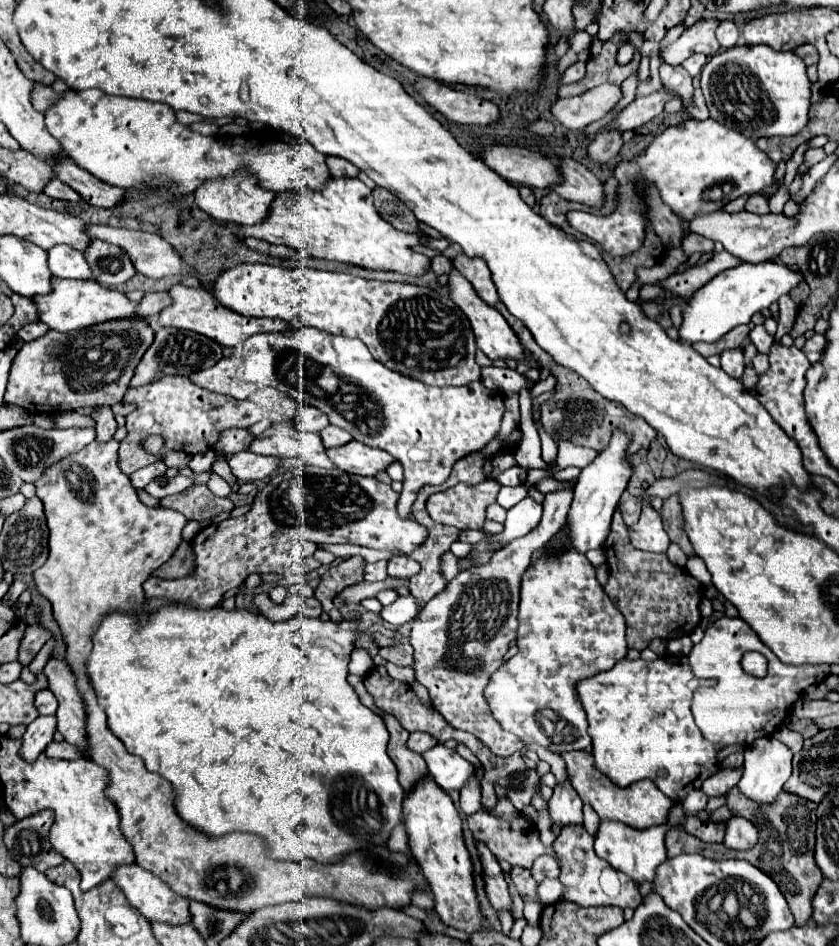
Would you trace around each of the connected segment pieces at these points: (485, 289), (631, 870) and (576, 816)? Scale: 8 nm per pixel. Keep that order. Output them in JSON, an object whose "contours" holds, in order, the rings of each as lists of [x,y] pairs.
{"contours":[[[[460,255],[456,257],[454,261],[454,267],[472,283],[474,291],[478,293],[478,297],[482,301],[486,301],[488,305],[496,305],[500,301],[500,295],[498,295],[498,289],[494,287],[494,279],[492,279],[492,273],[488,269],[488,265],[482,261],[482,259],[470,259],[466,255]]],[[[676,803],[669,812],[667,823],[656,825],[656,827],[648,827],[648,829],[632,829],[630,825],[622,825],[618,821],[602,821],[596,833],[596,841],[594,841],[594,851],[598,857],[602,857],[604,861],[608,861],[614,869],[626,873],[632,881],[636,881],[638,885],[642,883],[654,883],[654,875],[658,865],[664,863],[666,855],[666,845],[664,845],[664,837],[666,831],[670,827],[676,826],[685,819],[685,814],[680,803]]],[[[570,781],[556,783],[554,795],[548,801],[546,811],[552,823],[560,823],[564,827],[570,823],[582,823],[582,801],[578,793],[572,789]]]]}

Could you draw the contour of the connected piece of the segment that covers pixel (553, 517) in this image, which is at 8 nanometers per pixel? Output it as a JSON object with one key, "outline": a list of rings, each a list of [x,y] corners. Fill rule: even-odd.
{"outline":[[[572,489],[548,493],[542,503],[542,519],[530,535],[514,539],[514,543],[502,547],[486,565],[460,571],[438,597],[424,605],[422,615],[418,615],[412,625],[410,645],[414,647],[416,681],[428,689],[434,707],[452,727],[472,733],[492,751],[512,755],[524,747],[522,739],[504,731],[494,715],[490,715],[490,707],[486,707],[484,699],[484,687],[490,673],[502,665],[510,641],[516,639],[520,583],[524,571],[530,567],[532,553],[542,549],[542,543],[546,545],[562,527],[570,503]]]}

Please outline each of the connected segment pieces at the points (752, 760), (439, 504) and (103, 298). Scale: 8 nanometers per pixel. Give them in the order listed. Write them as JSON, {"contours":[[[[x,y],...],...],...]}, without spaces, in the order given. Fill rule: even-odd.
{"contours":[[[[762,737],[762,739],[756,739],[744,751],[744,773],[738,781],[738,787],[746,797],[750,797],[756,803],[772,803],[782,791],[786,779],[790,777],[790,771],[792,771],[790,747],[780,743],[776,737]]],[[[484,479],[482,483],[478,485],[466,485],[466,483],[458,483],[446,491],[438,491],[434,495],[428,497],[426,501],[426,509],[430,513],[430,517],[438,523],[450,523],[452,527],[458,527],[458,529],[482,529],[482,523],[484,523],[484,507],[490,503],[490,493],[478,493],[478,491],[490,491],[494,489],[498,493],[500,489],[500,483],[496,479]]],[[[52,277],[52,291],[50,295],[36,295],[32,301],[38,309],[38,317],[42,323],[46,323],[50,329],[68,333],[74,329],[84,329],[96,323],[104,323],[110,319],[120,317],[136,317],[136,303],[128,301],[126,295],[106,289],[98,285],[96,281],[80,281],[80,279],[54,279]]]]}

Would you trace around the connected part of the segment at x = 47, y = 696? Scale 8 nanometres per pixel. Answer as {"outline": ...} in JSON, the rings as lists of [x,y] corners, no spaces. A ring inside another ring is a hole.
{"outline":[[[42,689],[34,695],[34,705],[40,711],[40,715],[54,715],[56,707],[58,707],[56,697],[48,689]]]}

